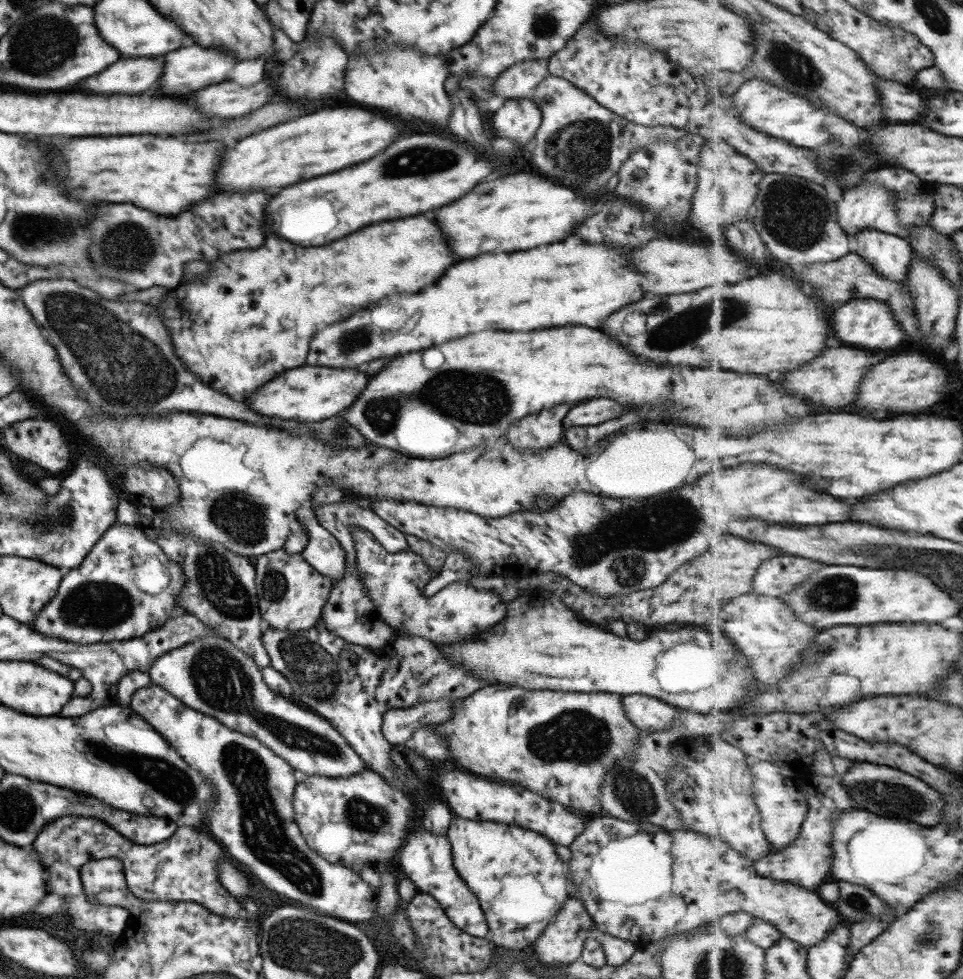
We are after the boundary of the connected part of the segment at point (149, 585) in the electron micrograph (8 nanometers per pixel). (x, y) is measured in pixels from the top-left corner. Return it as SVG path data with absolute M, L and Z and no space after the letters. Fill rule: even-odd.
M113 524L87 551L83 562L61 577L56 594L29 625L43 636L79 645L126 641L156 629L170 618L171 612L178 606L176 600L183 583L180 566L167 558L143 531L134 525Z

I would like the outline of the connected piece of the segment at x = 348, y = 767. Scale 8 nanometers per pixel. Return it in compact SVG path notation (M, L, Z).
M217 633L154 658L146 673L151 684L160 686L185 706L213 717L223 726L256 738L293 770L308 776L347 778L366 769L327 719L273 692L263 682L261 670L251 658Z

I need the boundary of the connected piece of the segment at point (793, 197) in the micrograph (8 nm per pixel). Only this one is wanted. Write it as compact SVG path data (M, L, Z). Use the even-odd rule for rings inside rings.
M766 173L752 217L773 256L787 264L831 262L854 251L854 239L838 223L838 203L829 198L824 186L809 179Z

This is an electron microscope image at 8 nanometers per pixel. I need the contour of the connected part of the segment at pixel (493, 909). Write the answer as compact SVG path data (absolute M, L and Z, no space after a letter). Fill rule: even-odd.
M456 815L450 820L445 835L450 844L454 869L478 900L488 926L487 939L491 945L511 950L530 948L569 896L568 867L556 855L552 843L533 830L523 830L522 827L501 822L477 822Z

